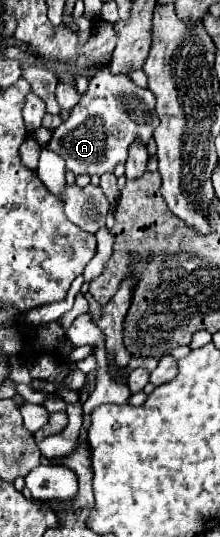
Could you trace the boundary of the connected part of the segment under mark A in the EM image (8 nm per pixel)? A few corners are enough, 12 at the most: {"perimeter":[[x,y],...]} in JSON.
{"perimeter":[[98,68],[48,142],[74,174],[114,172],[158,126],[154,94]]}

